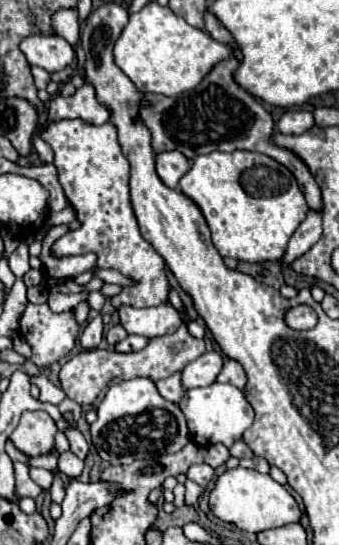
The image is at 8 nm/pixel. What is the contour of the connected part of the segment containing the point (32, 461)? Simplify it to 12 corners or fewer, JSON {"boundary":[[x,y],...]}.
{"boundary":[[56,451],[30,457],[32,467],[46,467],[56,471],[58,453]]}

